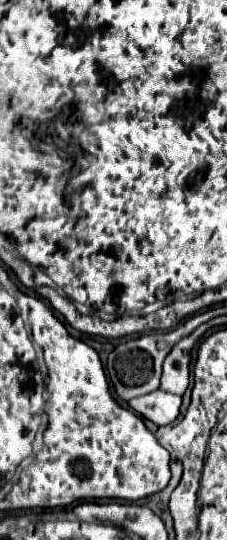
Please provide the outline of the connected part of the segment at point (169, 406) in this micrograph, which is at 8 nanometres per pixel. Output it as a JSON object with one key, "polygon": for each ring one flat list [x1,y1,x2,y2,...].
{"polygon":[[155,390,151,394,133,398,129,406,141,414,143,418,151,420,157,426,167,426,177,420,179,410,181,410,181,396,169,394,163,390]]}

